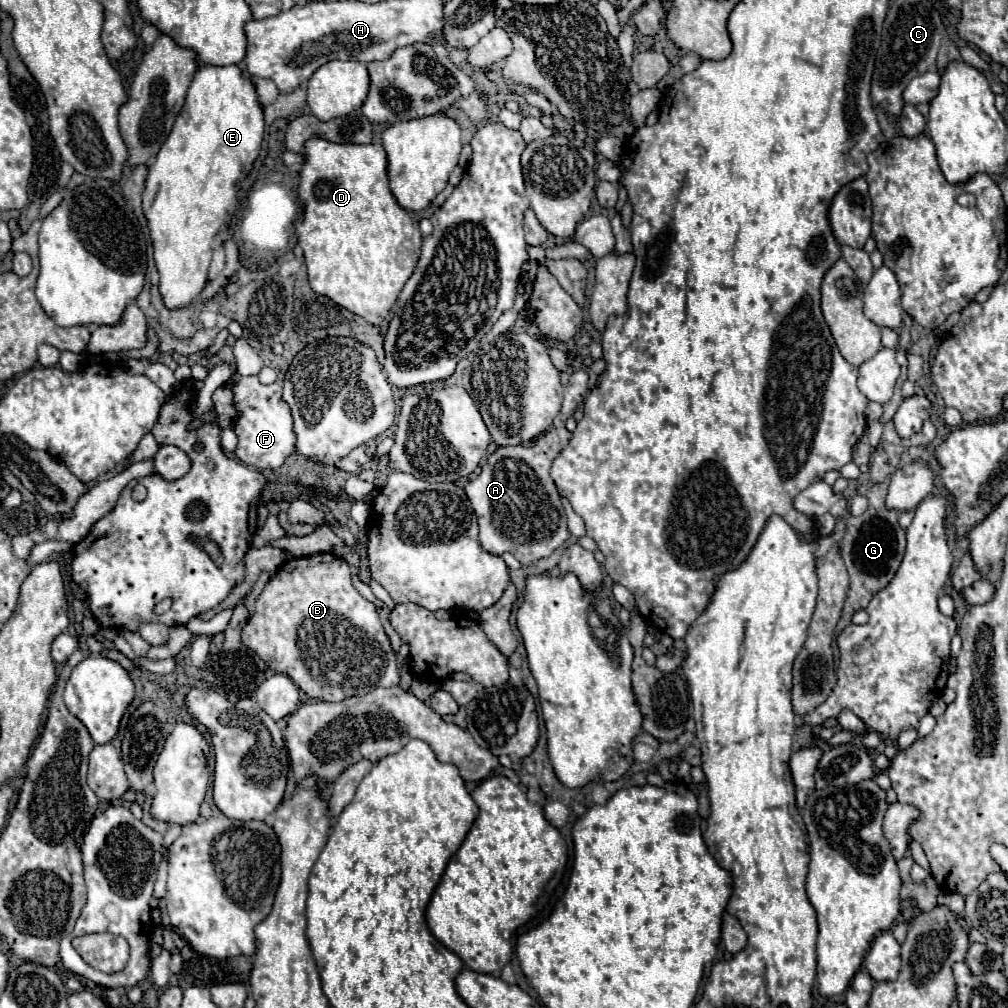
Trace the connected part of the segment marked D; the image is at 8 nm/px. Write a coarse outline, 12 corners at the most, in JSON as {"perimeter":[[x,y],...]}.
{"perimeter":[[305,142],[309,284],[379,324],[423,242],[379,144]]}

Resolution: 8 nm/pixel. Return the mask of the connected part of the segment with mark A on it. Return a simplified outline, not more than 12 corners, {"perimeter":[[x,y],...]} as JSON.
{"perimeter":[[567,428],[497,448],[465,484],[489,554],[569,540],[551,462]]}

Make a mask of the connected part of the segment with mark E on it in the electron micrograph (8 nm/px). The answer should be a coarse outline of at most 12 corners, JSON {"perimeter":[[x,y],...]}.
{"perimeter":[[199,66],[143,192],[163,306],[189,306],[263,142]]}

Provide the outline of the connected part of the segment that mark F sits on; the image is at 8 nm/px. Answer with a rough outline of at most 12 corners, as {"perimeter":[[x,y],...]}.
{"perimeter":[[231,374],[239,442],[253,468],[279,468],[295,452],[281,382]]}

